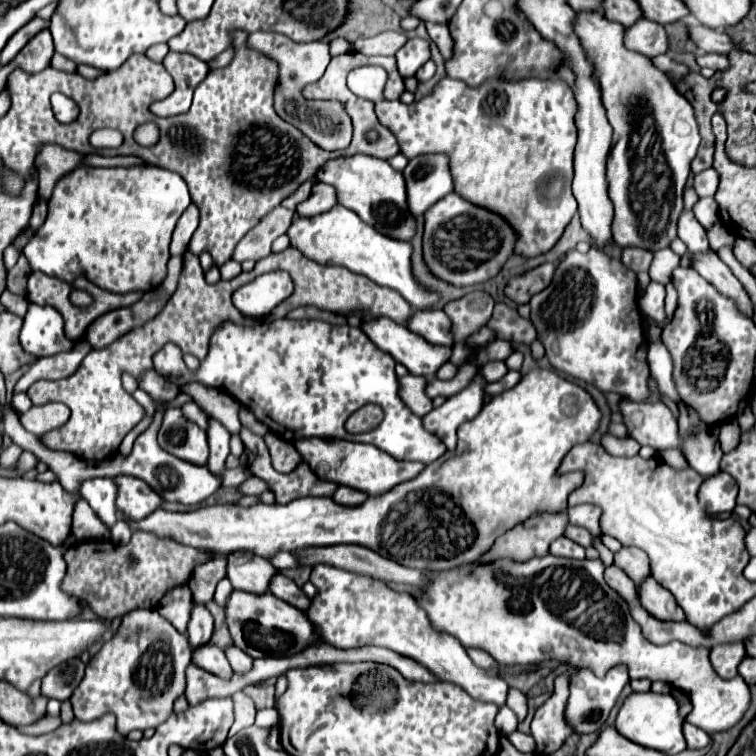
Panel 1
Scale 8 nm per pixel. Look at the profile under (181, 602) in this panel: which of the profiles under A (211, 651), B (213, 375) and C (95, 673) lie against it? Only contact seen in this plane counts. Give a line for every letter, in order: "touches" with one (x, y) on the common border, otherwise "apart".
A: apart
B: apart
C: touches (170, 622)

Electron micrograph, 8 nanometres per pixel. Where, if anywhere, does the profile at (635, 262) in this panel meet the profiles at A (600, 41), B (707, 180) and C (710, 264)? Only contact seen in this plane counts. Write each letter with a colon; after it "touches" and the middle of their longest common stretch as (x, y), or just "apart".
A: touches (639, 247)
B: apart
C: apart

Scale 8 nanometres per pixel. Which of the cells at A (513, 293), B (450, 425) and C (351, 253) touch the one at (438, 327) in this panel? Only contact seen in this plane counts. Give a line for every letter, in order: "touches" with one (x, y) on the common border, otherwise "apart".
A: apart
B: apart
C: touches (423, 309)

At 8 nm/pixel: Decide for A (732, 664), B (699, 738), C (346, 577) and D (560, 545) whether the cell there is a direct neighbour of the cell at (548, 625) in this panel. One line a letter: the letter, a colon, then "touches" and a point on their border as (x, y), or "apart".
A: touches (716, 671)
B: touches (698, 727)
C: touches (433, 626)
D: touches (565, 556)

